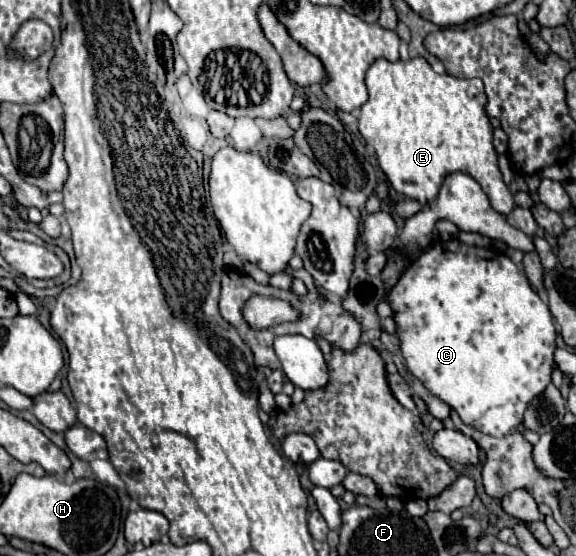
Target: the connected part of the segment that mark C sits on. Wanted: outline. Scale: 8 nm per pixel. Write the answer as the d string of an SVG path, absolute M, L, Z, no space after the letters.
M450 240L450 242L434 242L426 252L422 252L404 272L404 276L400 278L400 282L392 288L390 292L390 304L396 310L396 336L400 338L400 350L402 356L406 360L408 370L412 372L412 376L420 378L422 384L440 400L444 400L448 406L452 406L464 424L474 426L476 430L490 434L490 436L506 436L508 432L516 430L522 426L522 416L526 406L544 392L544 388L550 382L550 372L554 368L554 350L556 350L556 330L554 330L554 320L552 314L548 310L548 304L544 304L540 300L540 296L530 288L530 282L526 278L526 274L504 254L492 252L488 248L474 248L474 246L466 246L458 240Z

